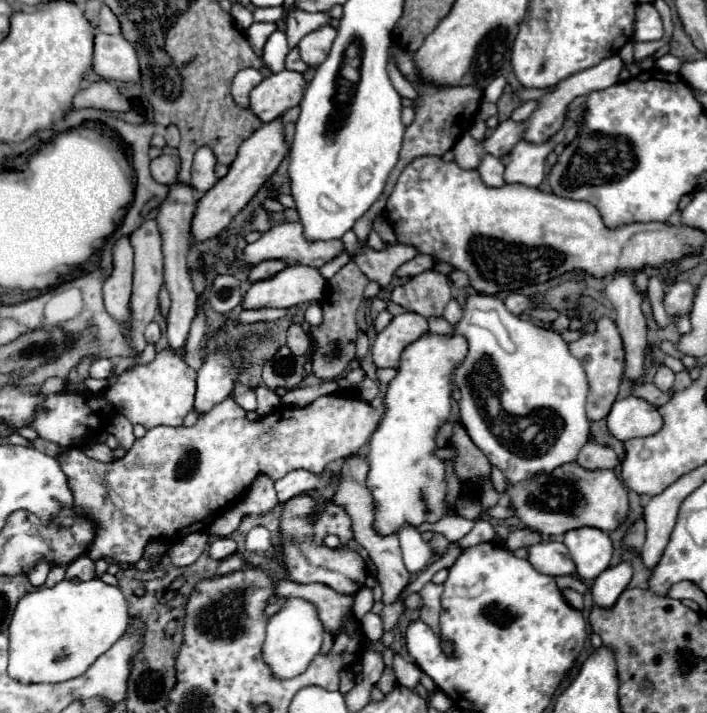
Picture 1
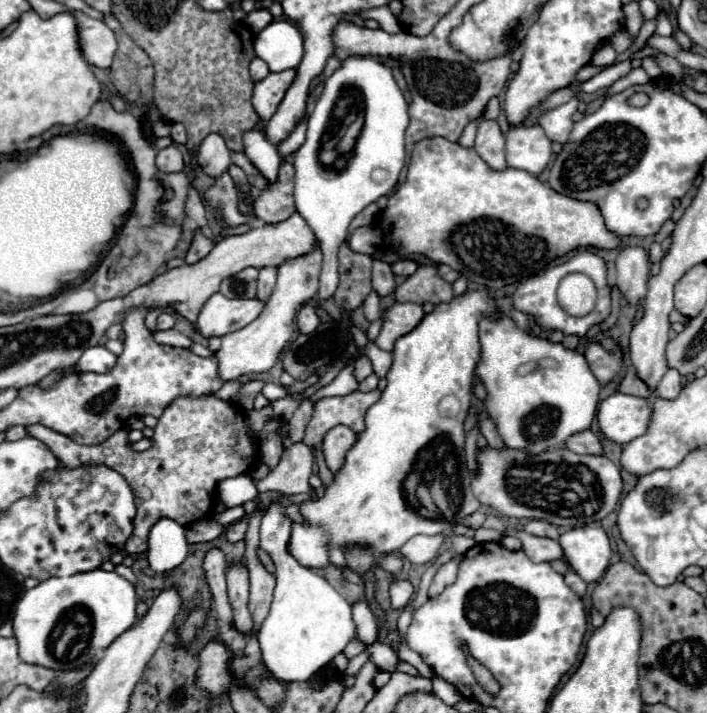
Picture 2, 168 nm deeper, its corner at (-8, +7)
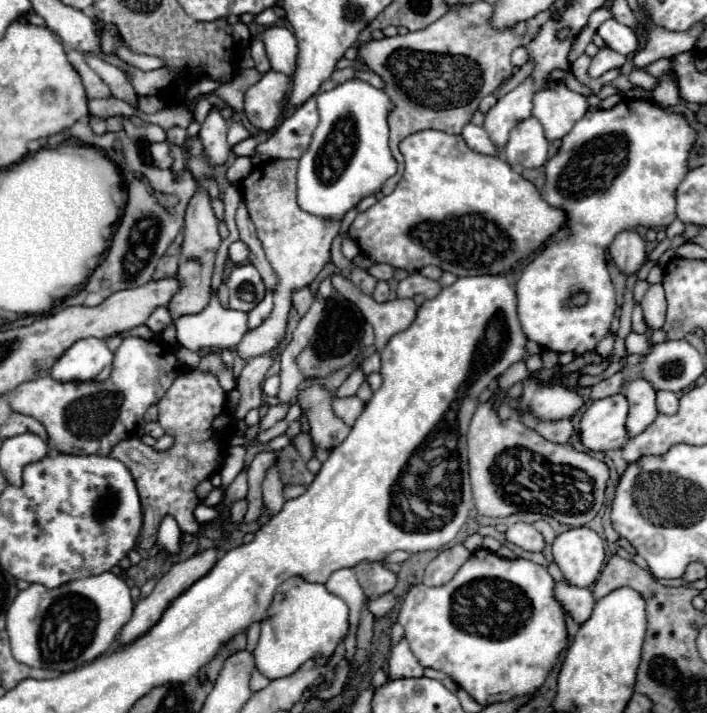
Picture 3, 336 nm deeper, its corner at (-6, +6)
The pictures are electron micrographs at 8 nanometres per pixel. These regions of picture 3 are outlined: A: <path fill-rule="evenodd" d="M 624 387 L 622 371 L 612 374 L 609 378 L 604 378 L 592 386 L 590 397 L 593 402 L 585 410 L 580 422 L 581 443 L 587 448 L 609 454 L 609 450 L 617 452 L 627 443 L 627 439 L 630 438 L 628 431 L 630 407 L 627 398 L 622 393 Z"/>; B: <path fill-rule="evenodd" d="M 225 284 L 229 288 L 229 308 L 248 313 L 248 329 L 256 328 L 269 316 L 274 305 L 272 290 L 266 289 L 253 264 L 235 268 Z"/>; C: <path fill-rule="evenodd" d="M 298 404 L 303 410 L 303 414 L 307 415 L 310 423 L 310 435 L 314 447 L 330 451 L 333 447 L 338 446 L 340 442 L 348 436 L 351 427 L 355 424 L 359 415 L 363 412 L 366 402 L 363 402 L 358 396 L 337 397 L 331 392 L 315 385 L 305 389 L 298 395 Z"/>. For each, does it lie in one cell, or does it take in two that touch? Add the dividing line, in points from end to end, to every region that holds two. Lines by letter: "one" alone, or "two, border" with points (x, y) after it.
A: two, border (621, 393), (614, 393), (593, 401)
B: two, border (266, 289), (261, 298), (247, 312)
C: two, border (333, 394), (331, 398), (332, 411), (350, 427)

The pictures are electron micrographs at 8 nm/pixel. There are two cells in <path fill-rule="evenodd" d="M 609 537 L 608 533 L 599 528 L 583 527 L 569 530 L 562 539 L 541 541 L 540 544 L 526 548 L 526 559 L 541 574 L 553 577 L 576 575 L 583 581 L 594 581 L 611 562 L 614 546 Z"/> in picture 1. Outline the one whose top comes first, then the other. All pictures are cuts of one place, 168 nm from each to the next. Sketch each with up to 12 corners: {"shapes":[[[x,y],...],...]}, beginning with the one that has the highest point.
{"shapes":[[[599,528],[561,539],[576,576],[594,581],[609,567],[613,542]],[[561,539],[526,549],[541,574],[576,575],[575,562]]]}

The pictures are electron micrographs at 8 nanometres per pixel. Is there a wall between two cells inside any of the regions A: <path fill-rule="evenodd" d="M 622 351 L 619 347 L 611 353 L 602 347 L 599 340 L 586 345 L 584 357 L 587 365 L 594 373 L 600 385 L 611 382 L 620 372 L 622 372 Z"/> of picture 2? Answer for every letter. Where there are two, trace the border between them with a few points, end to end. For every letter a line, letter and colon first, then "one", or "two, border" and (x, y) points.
A: one

